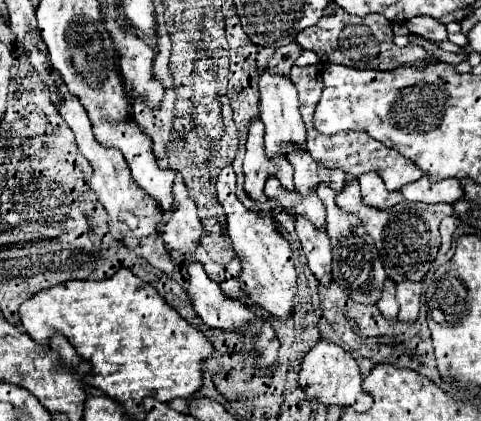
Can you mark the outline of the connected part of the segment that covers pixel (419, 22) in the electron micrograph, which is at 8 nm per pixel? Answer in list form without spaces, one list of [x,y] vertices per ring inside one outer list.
[[[414,17],[412,21],[408,21],[408,29],[410,33],[414,35],[422,35],[426,39],[432,39],[432,41],[446,41],[448,39],[448,31],[442,23],[438,23],[436,19],[430,19],[430,17]]]

